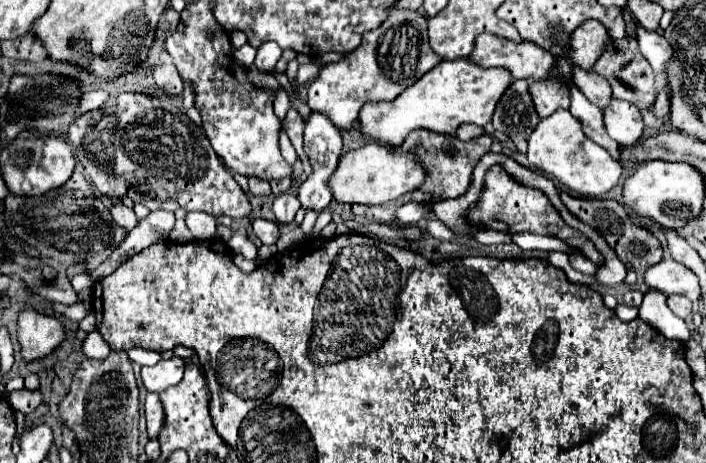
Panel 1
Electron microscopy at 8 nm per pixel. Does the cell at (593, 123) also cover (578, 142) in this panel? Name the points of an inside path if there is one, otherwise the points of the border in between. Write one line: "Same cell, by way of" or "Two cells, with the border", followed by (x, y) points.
Two cells, with the border (569, 110), (574, 117), (577, 117), (577, 120), (581, 121), (584, 133), (594, 143), (606, 149), (612, 156), (612, 159), (619, 160)

